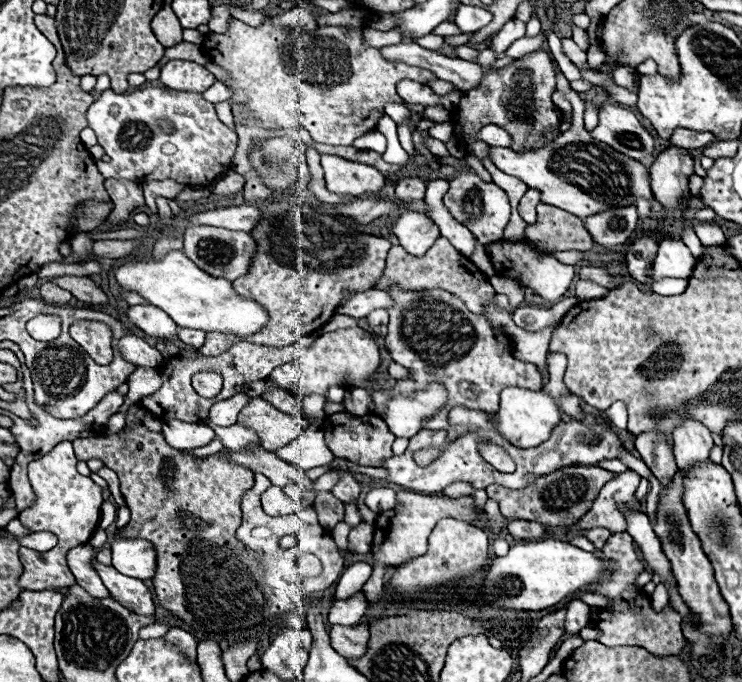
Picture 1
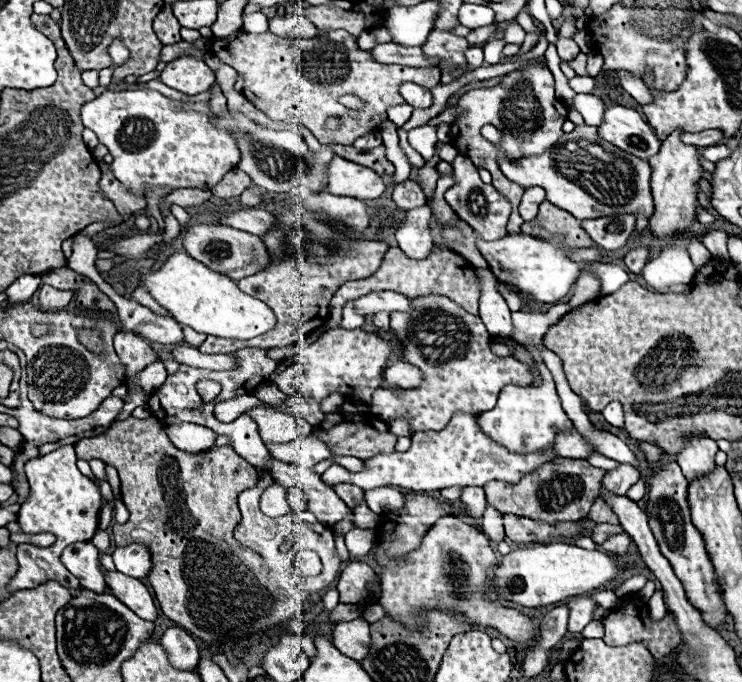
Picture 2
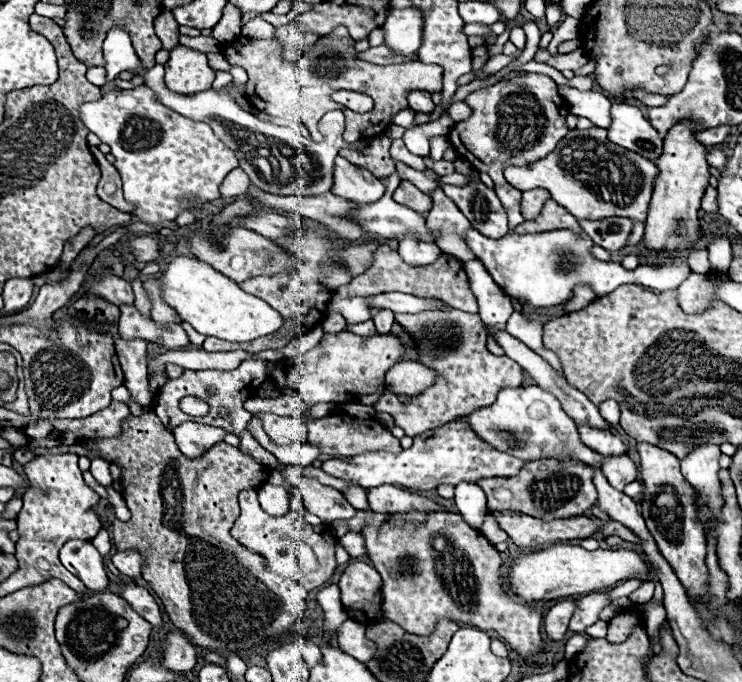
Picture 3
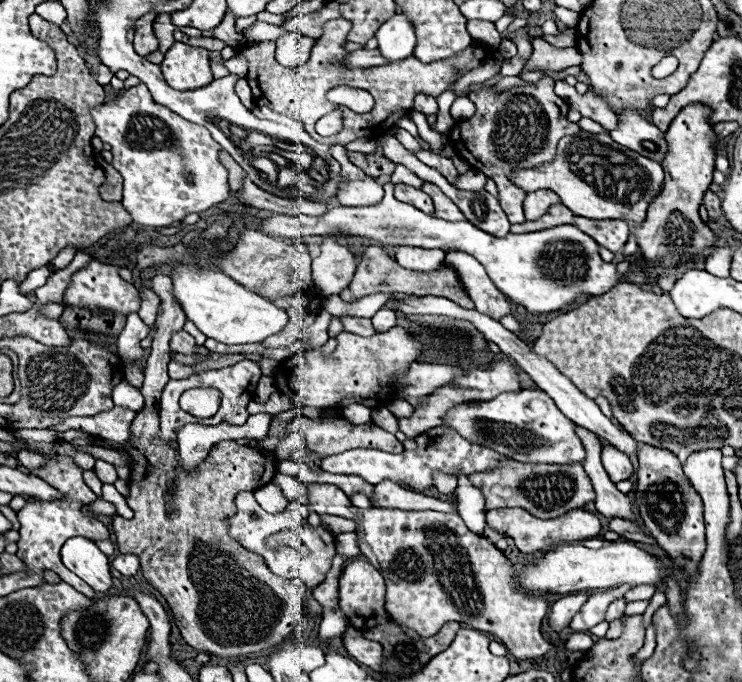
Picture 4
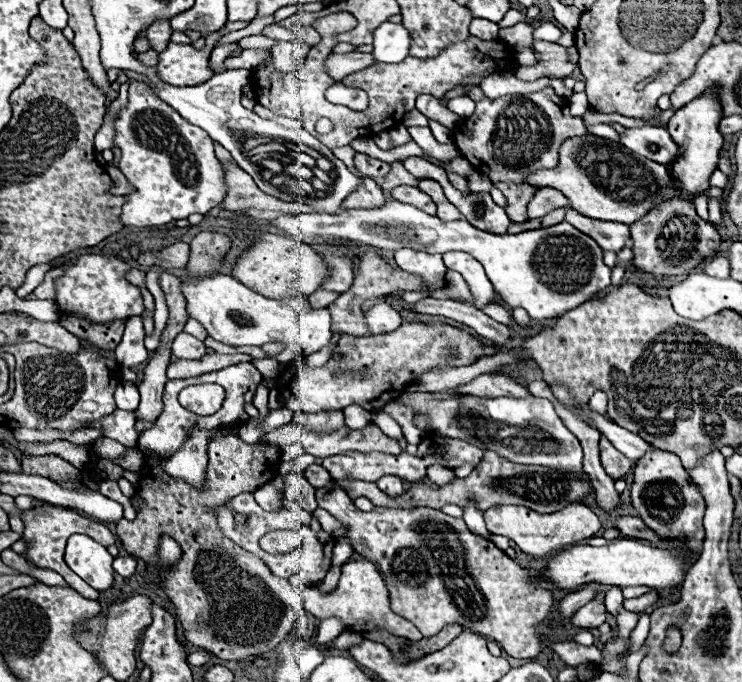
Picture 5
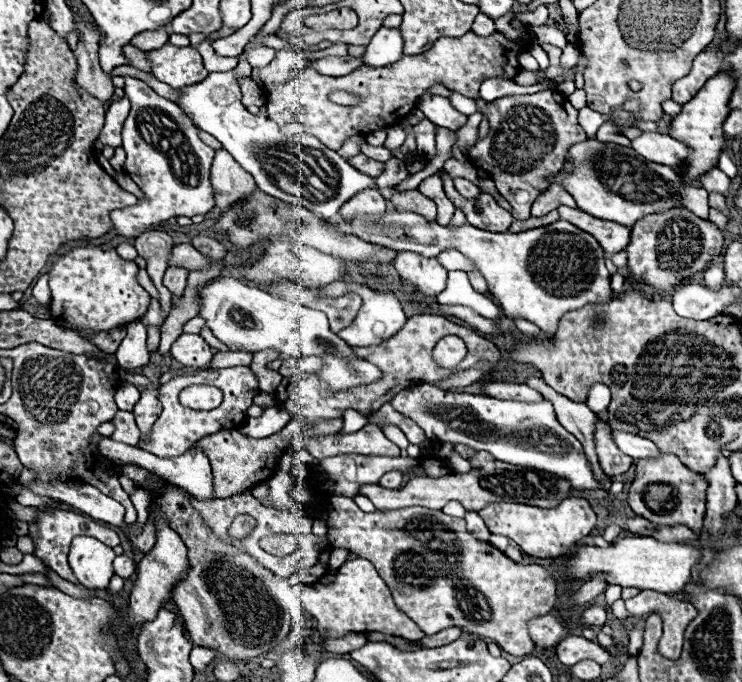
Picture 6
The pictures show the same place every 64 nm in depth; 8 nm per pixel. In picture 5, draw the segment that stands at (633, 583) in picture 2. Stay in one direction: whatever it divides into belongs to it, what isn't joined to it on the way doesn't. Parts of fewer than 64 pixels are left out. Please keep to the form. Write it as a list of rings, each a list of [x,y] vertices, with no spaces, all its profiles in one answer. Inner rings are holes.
[[[590,600],[586,606],[582,606],[574,616],[572,616],[572,624],[578,628],[598,628],[600,624],[606,622],[606,606],[604,600]]]

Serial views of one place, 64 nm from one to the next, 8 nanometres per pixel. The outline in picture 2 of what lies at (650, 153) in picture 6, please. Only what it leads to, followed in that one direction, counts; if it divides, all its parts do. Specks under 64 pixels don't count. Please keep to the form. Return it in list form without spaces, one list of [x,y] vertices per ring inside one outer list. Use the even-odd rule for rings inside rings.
[[[620,104],[606,108],[604,122],[598,126],[598,136],[642,160],[648,160],[660,150],[660,140],[642,116],[634,108]]]

